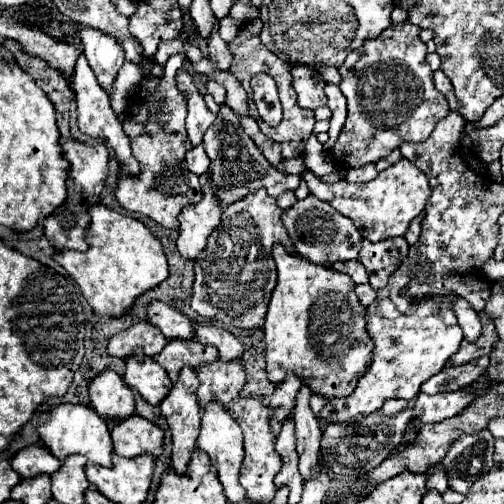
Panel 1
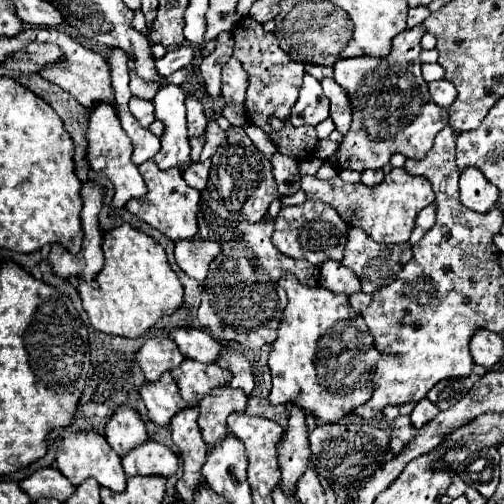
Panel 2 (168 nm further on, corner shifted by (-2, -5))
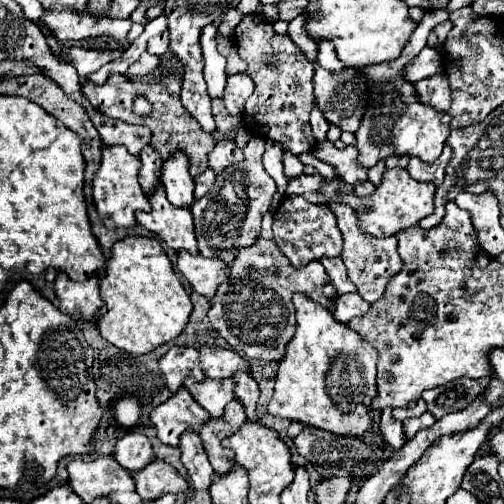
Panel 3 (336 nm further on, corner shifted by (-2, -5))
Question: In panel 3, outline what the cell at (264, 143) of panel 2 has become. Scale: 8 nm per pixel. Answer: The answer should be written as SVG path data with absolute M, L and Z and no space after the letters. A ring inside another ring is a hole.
M266 141L266 153L264 153L264 169L270 177L274 177L278 193L284 195L286 193L286 185L288 179L282 171L282 145L274 143L274 141Z

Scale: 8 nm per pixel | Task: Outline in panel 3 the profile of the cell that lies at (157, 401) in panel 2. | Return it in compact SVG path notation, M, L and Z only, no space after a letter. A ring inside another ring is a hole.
M184 387L174 393L170 401L158 405L158 409L150 413L150 421L158 431L158 439L170 447L178 447L182 433L198 431L200 425L208 423L210 419L210 413L206 413Z

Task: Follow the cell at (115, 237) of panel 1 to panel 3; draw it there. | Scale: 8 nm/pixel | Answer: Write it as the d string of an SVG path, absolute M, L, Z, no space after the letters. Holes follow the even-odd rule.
M128 237L114 245L100 281L100 299L104 305L98 331L108 343L132 355L146 355L176 339L192 313L188 293L178 281L162 245L152 237Z

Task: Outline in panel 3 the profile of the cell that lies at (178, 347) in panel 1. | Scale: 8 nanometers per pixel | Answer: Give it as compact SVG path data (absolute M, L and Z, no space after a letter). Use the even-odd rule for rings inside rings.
M186 379L184 387L190 391L196 403L202 405L212 417L222 417L224 407L234 399L236 381L234 379L226 379L226 381L204 379L202 383L196 383L194 379Z

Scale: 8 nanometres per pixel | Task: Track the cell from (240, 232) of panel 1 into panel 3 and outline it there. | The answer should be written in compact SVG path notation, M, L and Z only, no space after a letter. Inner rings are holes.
M260 237L252 249L238 251L230 281L220 285L214 301L210 301L210 323L242 357L278 363L284 359L286 345L296 333L292 305L294 293L302 293L334 313L338 293L320 261L294 269L290 261L286 261L286 255L278 249L276 241L266 241Z

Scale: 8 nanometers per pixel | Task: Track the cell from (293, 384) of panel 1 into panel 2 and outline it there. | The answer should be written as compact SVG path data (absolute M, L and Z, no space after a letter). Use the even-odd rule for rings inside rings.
M290 403L288 409L288 429L278 441L278 463L282 469L282 487L288 493L294 493L296 481L302 475L302 469L306 469L306 461L310 459L310 445L304 409L296 403Z

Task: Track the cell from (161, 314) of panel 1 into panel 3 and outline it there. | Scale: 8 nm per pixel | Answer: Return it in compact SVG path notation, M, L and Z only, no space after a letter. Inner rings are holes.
M202 347L200 357L202 369L210 379L228 379L234 377L238 371L250 371L250 363L232 349Z

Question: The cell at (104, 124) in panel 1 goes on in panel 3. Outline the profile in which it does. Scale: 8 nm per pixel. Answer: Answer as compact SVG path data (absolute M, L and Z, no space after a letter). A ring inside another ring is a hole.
M114 147L114 149L102 149L102 165L94 177L92 183L92 199L98 209L98 215L106 229L118 229L118 227L134 227L136 211L150 211L150 201L142 193L142 187L138 183L138 169L140 161L138 157L130 157L126 149Z

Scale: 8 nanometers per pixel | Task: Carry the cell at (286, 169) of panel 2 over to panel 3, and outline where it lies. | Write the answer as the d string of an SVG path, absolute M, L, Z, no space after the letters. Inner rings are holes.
M314 173L314 175L302 175L298 179L292 179L288 183L288 189L286 189L286 195L302 195L306 201L310 203L318 203L318 205L326 205L322 197L318 197L318 191L322 189L326 181Z

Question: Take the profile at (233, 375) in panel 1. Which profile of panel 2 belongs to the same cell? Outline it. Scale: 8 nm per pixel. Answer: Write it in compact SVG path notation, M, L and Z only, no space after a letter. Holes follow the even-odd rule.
M228 385L212 389L202 401L200 401L200 417L198 425L202 431L202 437L208 445L216 445L220 437L228 433L226 429L226 417L230 413L240 413L246 409L246 393L242 389L232 389Z

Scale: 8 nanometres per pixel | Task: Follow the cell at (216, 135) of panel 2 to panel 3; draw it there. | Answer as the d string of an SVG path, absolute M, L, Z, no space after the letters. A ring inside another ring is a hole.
M224 139L224 141L220 141L220 143L214 147L214 151L210 153L208 165L210 165L210 169L214 169L216 175L220 175L226 167L240 163L242 159L244 159L244 155L242 155L240 149L236 149L234 141Z

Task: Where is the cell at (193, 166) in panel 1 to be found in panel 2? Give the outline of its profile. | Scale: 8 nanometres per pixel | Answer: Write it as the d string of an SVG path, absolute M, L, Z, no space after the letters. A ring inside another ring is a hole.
M198 161L198 163L192 163L186 171L184 171L184 179L190 187L196 187L198 191L202 191L206 187L206 181L208 181L208 169L210 169L210 161Z

